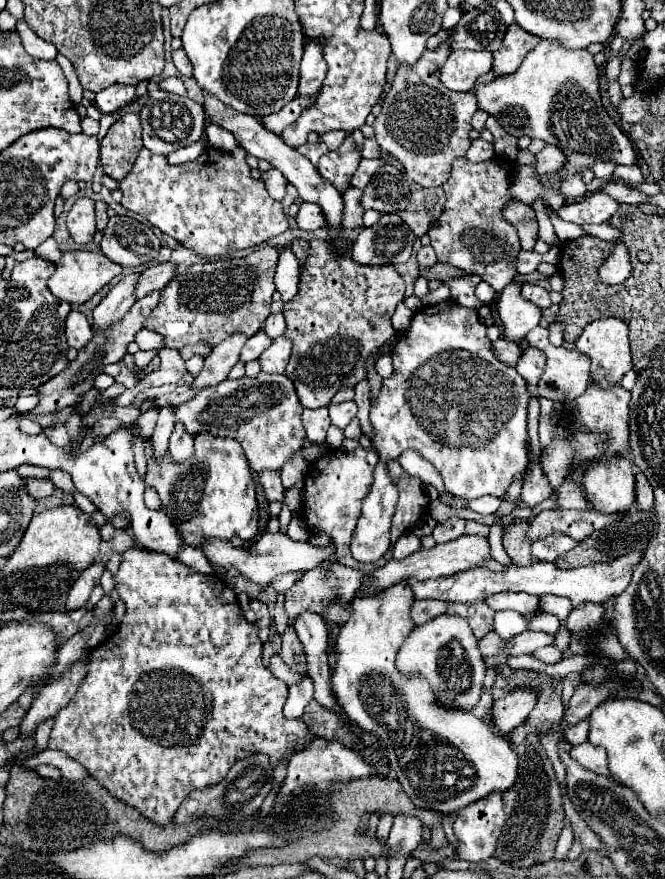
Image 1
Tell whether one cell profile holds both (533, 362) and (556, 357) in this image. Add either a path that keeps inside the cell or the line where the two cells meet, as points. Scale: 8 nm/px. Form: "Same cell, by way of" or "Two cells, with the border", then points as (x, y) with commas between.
Two cells, with the border (525, 346), (535, 347), (546, 358), (543, 375), (538, 381), (538, 393), (542, 397)

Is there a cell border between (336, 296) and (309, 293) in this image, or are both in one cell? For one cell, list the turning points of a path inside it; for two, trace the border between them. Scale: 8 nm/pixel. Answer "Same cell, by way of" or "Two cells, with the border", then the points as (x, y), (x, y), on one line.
Same cell, by way of (323, 292)

